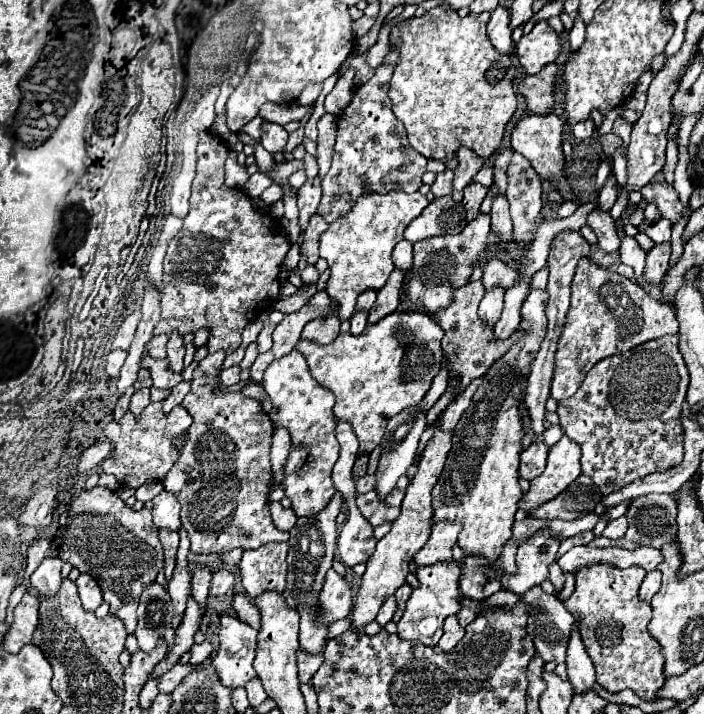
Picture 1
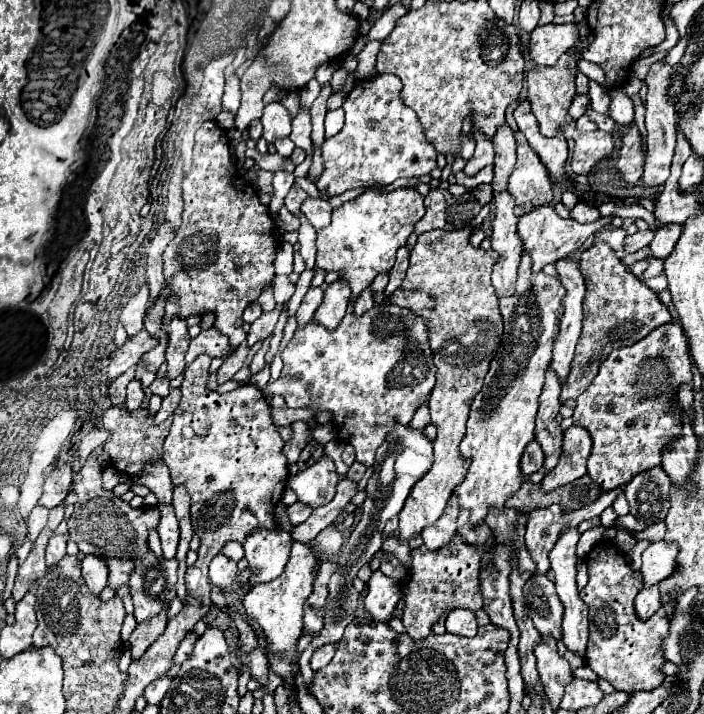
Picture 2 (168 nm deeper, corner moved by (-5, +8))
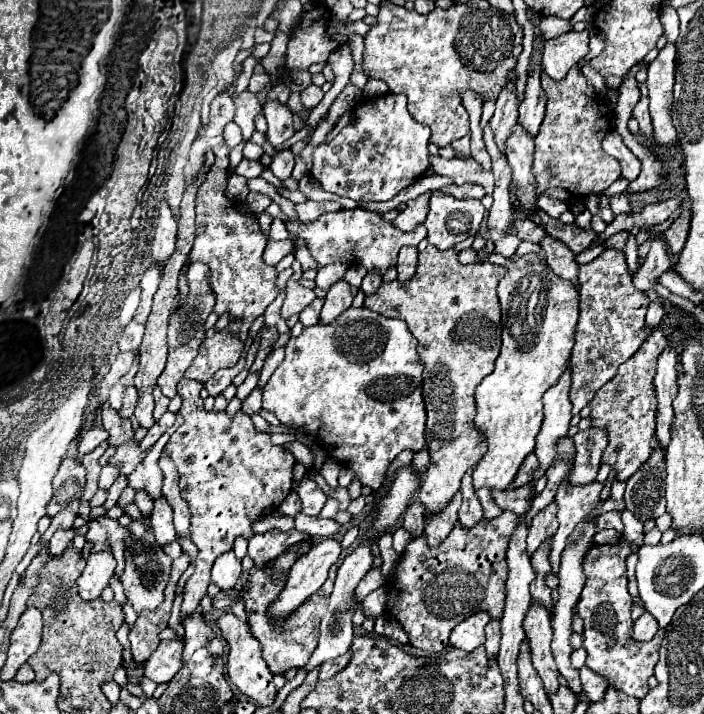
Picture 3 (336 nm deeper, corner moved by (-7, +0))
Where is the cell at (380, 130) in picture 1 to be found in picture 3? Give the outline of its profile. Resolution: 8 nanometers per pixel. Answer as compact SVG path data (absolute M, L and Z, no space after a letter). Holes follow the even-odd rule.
M386 93L356 105L354 121L332 141L316 147L310 173L324 191L354 201L388 201L430 169L428 139L430 127L410 117L404 95Z

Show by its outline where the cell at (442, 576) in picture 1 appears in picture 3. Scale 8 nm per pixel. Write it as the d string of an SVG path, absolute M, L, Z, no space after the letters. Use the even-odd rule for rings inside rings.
M504 511L492 521L482 519L472 529L456 523L454 531L436 549L426 545L424 535L406 547L388 583L390 597L386 609L402 623L410 635L410 645L428 653L440 653L448 647L450 631L468 615L486 611L492 619L500 619L508 575L506 547L516 523L518 517L512 511Z

